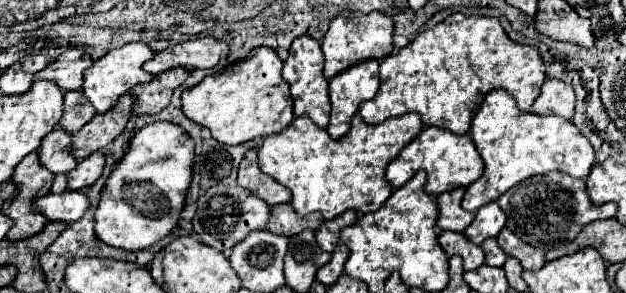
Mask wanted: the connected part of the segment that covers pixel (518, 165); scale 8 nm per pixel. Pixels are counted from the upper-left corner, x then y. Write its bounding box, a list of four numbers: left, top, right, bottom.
[463,91,595,211]

